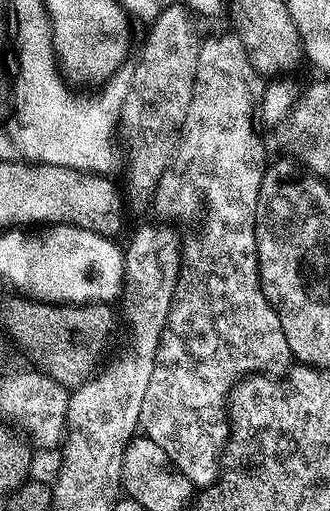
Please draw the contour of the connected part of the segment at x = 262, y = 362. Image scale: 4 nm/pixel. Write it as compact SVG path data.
M233 32L215 34L212 38L204 37L199 44L197 56L197 80L193 84L193 100L189 100L189 112L185 112L183 128L175 144L171 161L168 162L165 172L155 189L153 207L160 214L160 219L175 220L171 218L191 218L191 231L183 238L183 267L177 280L177 288L173 296L173 304L169 308L167 329L163 331L163 338L159 342L159 351L155 357L153 376L149 380L149 388L145 392L145 400L141 403L141 416L139 417L139 430L169 456L182 474L188 478L192 486L202 488L212 486L219 478L223 450L227 447L227 440L231 437L231 419L229 417L229 399L232 390L248 376L283 376L291 369L293 359L291 349L285 341L285 332L281 332L281 320L277 320L277 312L265 300L265 292L261 288L259 279L259 261L257 260L257 240L255 239L255 213L257 200L261 192L261 180L265 163L268 161L263 146L255 136L251 127L251 117L256 117L257 103L263 93L264 79L253 68L247 55L245 44Z

